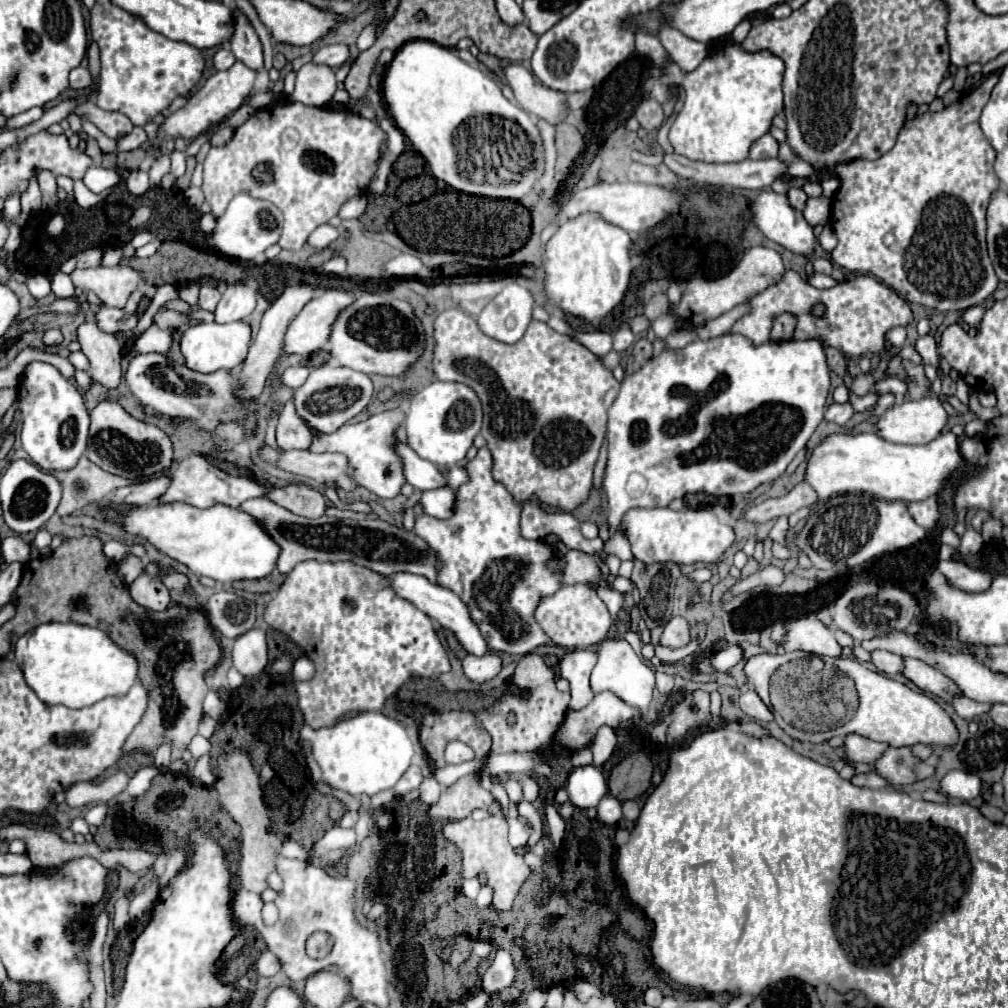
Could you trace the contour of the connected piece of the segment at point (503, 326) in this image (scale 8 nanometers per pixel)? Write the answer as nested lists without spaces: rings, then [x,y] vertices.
[[[519,284],[505,286],[479,314],[479,328],[505,344],[515,344],[531,322],[533,296]]]

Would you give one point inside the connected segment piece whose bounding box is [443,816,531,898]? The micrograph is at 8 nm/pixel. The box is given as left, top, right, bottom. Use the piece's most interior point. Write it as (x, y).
(484, 845)

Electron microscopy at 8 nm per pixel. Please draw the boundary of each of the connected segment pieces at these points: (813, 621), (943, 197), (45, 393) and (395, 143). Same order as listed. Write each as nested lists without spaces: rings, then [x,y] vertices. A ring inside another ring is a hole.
[[[805,616],[799,620],[793,620],[789,624],[789,632],[783,630],[783,622],[777,622],[771,626],[773,640],[777,644],[783,644],[787,652],[801,650],[807,654],[817,656],[841,656],[841,646],[837,644],[833,630],[827,628],[817,616]]]
[[[989,74],[979,84],[975,84],[973,90],[969,90],[957,104],[947,106],[941,112],[919,114],[913,120],[905,122],[901,132],[899,132],[899,136],[897,136],[895,146],[887,154],[883,154],[881,158],[877,158],[873,162],[869,162],[869,160],[853,160],[853,162],[835,166],[833,172],[837,174],[841,186],[839,186],[837,194],[833,196],[833,206],[831,206],[831,224],[833,224],[833,230],[835,230],[837,238],[839,238],[839,244],[831,252],[833,262],[837,262],[839,266],[847,268],[849,272],[875,274],[881,282],[885,282],[889,288],[893,288],[901,298],[905,298],[907,302],[917,302],[917,304],[925,306],[927,310],[939,310],[939,312],[967,310],[967,308],[971,308],[975,304],[981,304],[983,300],[987,300],[995,292],[995,288],[999,284],[999,278],[995,276],[993,264],[991,264],[991,260],[987,256],[987,248],[985,248],[985,212],[987,212],[987,206],[989,206],[993,190],[999,188],[999,178],[997,178],[997,174],[993,170],[995,152],[993,152],[993,146],[985,140],[985,136],[983,136],[981,128],[979,128],[979,116],[981,116],[983,106],[989,100],[991,90],[997,84],[997,80],[999,80],[999,74]]]
[[[31,362],[23,372],[17,398],[23,416],[21,444],[23,450],[29,454],[31,462],[45,472],[71,470],[85,452],[89,430],[89,412],[83,404],[83,396],[79,394],[79,390],[51,364]]]
[[[393,128],[393,132],[389,132],[389,152],[393,156],[399,156],[403,152],[405,144],[403,144],[403,134],[399,128]]]

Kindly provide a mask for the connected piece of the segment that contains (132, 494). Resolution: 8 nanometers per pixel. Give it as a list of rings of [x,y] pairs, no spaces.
[[[161,474],[161,476],[153,478],[153,480],[119,488],[113,494],[113,502],[115,504],[153,504],[159,496],[165,494],[169,484],[171,484],[171,476]]]

